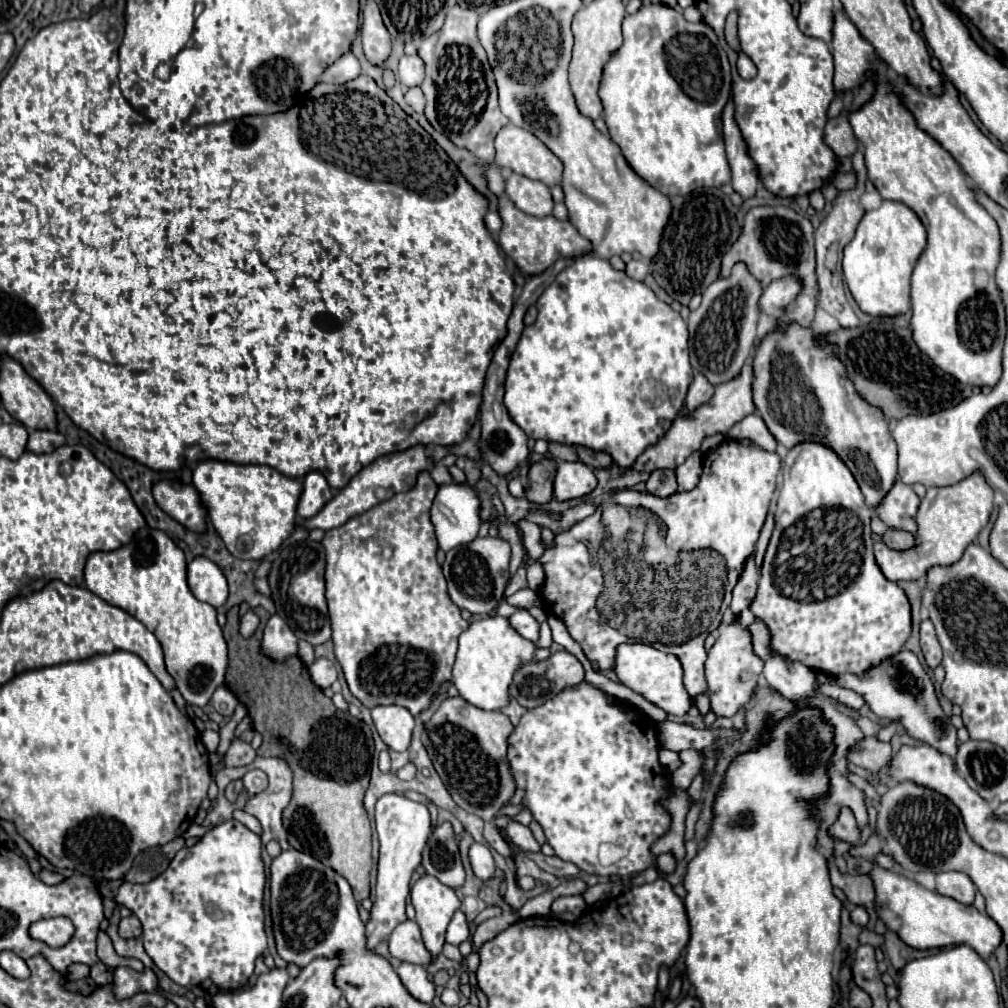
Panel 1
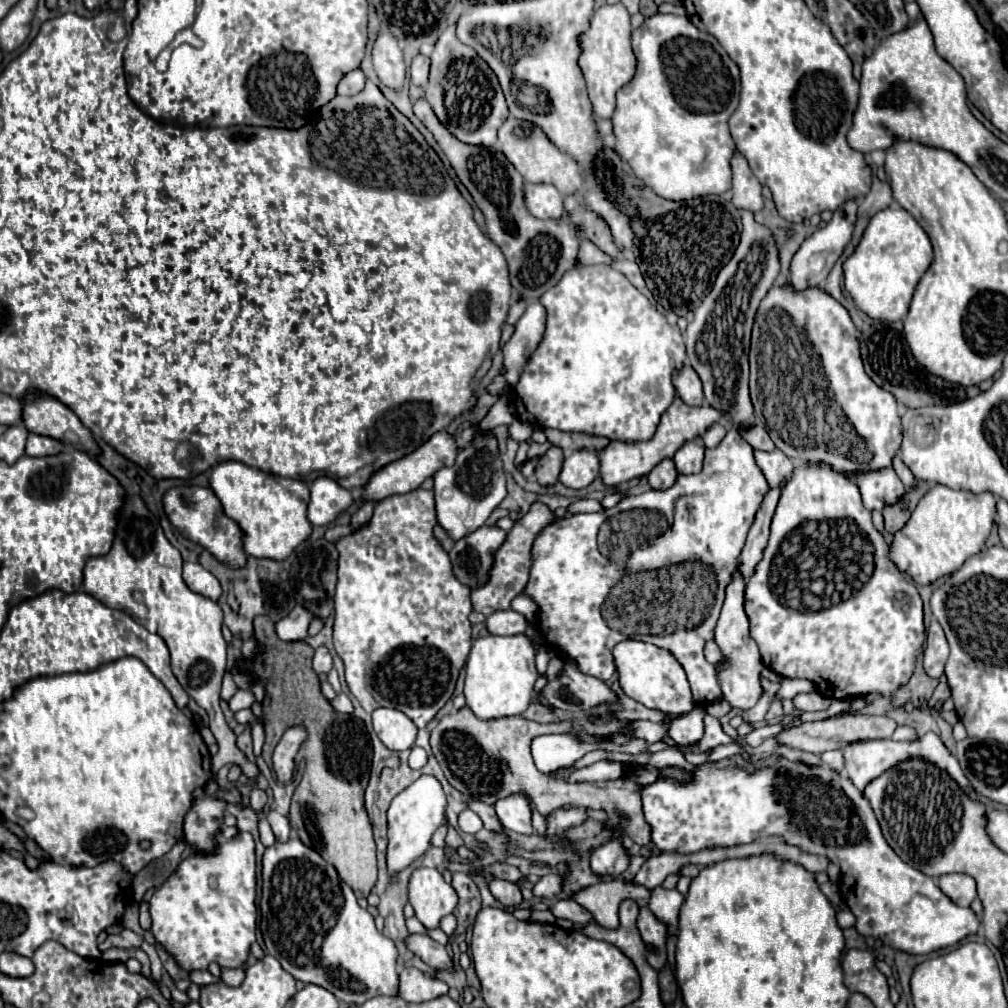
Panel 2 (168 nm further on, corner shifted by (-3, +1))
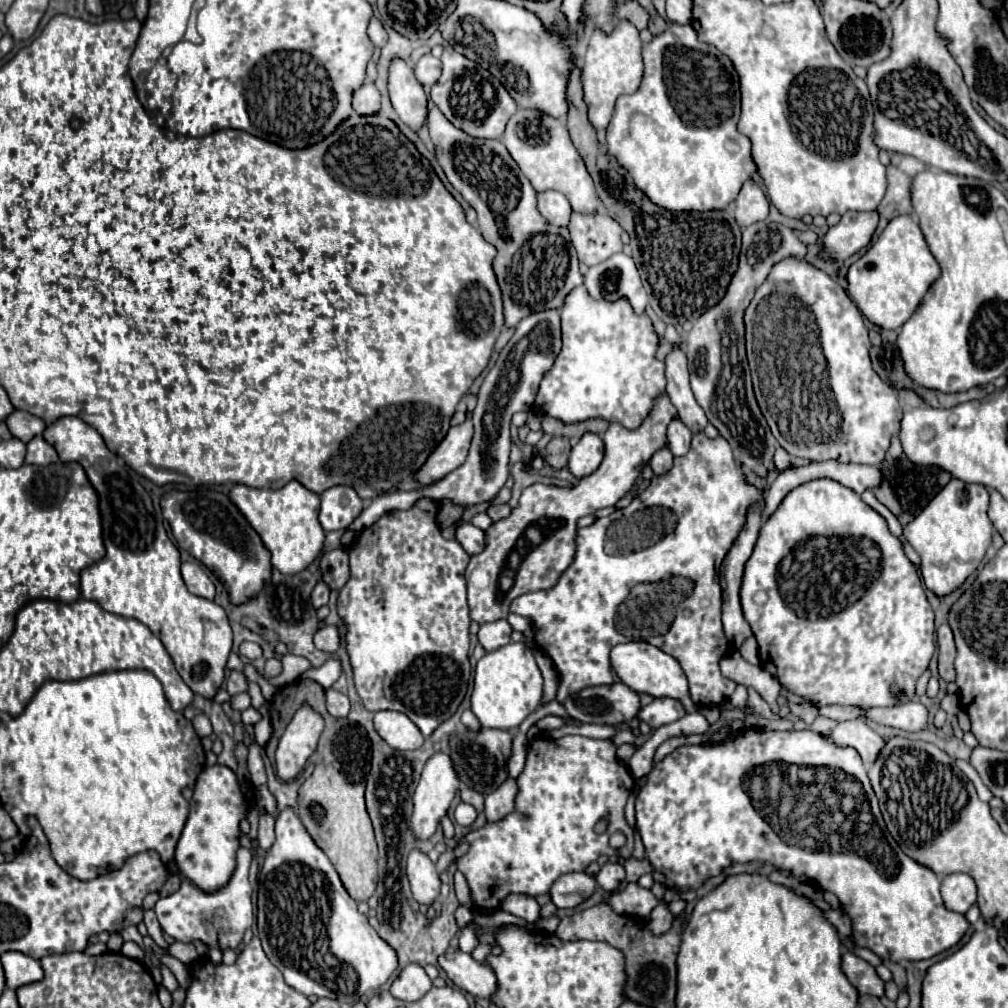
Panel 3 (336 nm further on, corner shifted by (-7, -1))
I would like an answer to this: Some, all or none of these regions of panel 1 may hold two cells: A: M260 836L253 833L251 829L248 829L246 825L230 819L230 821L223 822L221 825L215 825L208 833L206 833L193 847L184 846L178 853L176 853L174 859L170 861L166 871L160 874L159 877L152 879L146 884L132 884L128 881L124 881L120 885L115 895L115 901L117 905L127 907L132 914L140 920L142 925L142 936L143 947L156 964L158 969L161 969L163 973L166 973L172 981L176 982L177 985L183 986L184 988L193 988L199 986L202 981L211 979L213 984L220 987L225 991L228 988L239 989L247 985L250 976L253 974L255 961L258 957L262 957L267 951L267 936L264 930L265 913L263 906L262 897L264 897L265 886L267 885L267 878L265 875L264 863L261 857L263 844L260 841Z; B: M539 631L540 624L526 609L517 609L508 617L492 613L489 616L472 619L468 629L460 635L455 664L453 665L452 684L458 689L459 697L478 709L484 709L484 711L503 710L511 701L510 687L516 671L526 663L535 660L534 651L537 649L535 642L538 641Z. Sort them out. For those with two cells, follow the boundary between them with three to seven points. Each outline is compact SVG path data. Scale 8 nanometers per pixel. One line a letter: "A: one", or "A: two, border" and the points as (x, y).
A: one
B: two, border (507, 617), (509, 624), (513, 628), (534, 642)

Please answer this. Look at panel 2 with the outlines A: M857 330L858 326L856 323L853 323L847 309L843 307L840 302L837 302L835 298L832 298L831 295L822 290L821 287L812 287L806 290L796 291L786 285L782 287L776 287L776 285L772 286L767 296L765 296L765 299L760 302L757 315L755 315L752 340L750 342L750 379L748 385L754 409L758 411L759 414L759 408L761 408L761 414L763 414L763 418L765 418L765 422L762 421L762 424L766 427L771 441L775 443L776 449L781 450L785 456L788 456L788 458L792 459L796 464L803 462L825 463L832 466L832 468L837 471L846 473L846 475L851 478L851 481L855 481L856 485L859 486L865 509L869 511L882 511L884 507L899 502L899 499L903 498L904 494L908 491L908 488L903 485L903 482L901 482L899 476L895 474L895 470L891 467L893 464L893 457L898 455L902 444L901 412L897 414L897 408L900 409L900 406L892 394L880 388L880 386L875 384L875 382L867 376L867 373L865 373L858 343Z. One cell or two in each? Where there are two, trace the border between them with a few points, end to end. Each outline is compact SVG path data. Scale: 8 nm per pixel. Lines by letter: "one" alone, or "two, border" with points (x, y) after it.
A: two, border (890, 467), (866, 470), (848, 475)

